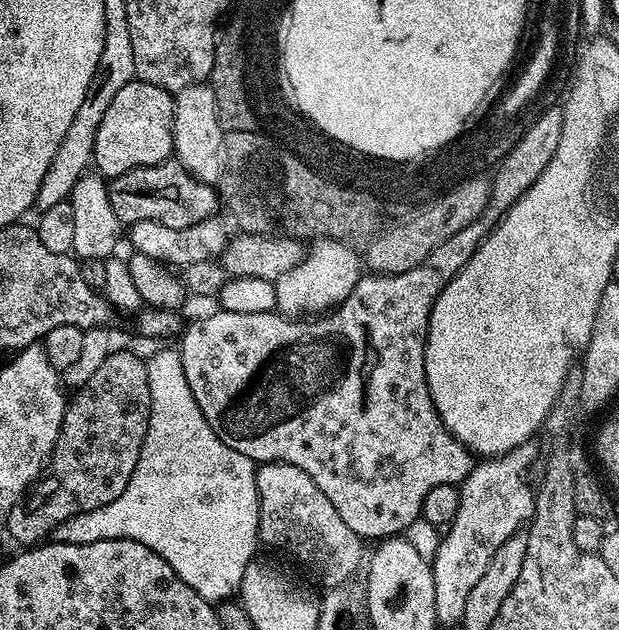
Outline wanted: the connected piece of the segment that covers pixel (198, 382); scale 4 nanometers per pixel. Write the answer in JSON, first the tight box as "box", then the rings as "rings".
{"box":[177,106,563,542],"rings":[[[547,106],[543,110],[544,112],[535,121],[530,121],[526,125],[526,131],[510,151],[511,158],[498,171],[492,182],[491,197],[482,216],[469,226],[465,226],[465,230],[457,230],[457,234],[453,234],[453,238],[441,242],[441,246],[437,246],[437,250],[433,250],[433,254],[429,254],[429,258],[425,258],[425,262],[421,262],[421,266],[413,266],[413,270],[409,270],[405,274],[393,274],[392,276],[360,275],[349,296],[344,298],[334,311],[322,318],[284,318],[277,311],[262,312],[261,314],[237,314],[236,312],[215,310],[212,316],[203,316],[200,320],[193,321],[188,328],[186,325],[182,329],[183,341],[177,345],[177,351],[181,358],[181,366],[185,366],[185,382],[189,382],[189,390],[193,390],[193,398],[197,398],[197,406],[201,406],[201,414],[205,414],[213,434],[217,434],[217,438],[221,438],[221,442],[225,442],[225,446],[233,446],[233,450],[237,450],[237,454],[245,454],[250,460],[292,464],[297,466],[297,470],[305,470],[305,474],[309,474],[309,478],[313,478],[313,482],[317,482],[321,494],[325,494],[325,498],[329,498],[329,502],[333,502],[333,506],[337,510],[337,514],[341,514],[345,526],[349,526],[349,530],[353,530],[353,534],[357,534],[364,541],[378,542],[387,539],[388,536],[406,533],[406,528],[415,519],[417,521],[420,519],[425,494],[429,494],[429,490],[446,484],[458,486],[471,473],[473,454],[441,422],[441,418],[433,406],[433,398],[429,394],[429,386],[425,378],[427,327],[433,310],[433,302],[437,302],[441,290],[445,290],[447,283],[462,270],[465,262],[469,262],[472,254],[479,249],[479,244],[483,241],[484,236],[498,224],[499,218],[520,200],[525,194],[525,190],[529,190],[529,186],[533,186],[533,182],[537,182],[541,170],[545,170],[545,166],[549,166],[549,162],[557,150],[557,142],[561,142],[563,110],[559,106]]]}

